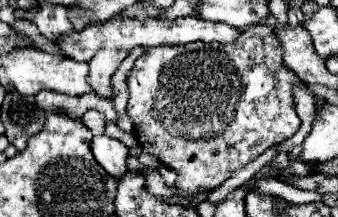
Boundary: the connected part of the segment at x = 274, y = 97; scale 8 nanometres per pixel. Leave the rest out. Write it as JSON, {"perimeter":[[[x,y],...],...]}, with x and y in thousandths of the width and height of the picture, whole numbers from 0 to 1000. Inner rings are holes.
{"perimeter":[[[722,138],[686,203],[574,194],[538,212],[462,212],[396,286],[379,359],[379,535],[396,562],[396,618],[426,700],[462,719],[485,765],[527,802],[521,866],[544,903],[639,876],[704,774],[757,737],[799,673],[870,627],[888,581],[876,525],[870,406],[893,378],[834,313],[817,175],[799,147]]]}

